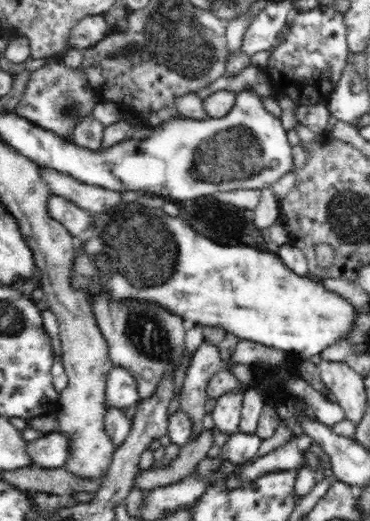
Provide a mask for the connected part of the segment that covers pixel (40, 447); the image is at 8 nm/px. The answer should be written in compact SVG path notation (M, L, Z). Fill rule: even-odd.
M61 432L45 433L34 441L26 441L27 452L35 467L63 468L69 459L69 436Z

